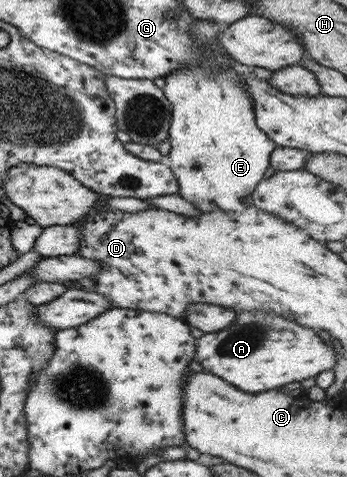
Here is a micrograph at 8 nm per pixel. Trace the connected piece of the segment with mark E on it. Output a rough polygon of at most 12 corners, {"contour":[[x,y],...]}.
{"contour":[[233,68],[165,75],[186,202],[243,198],[276,144]]}

